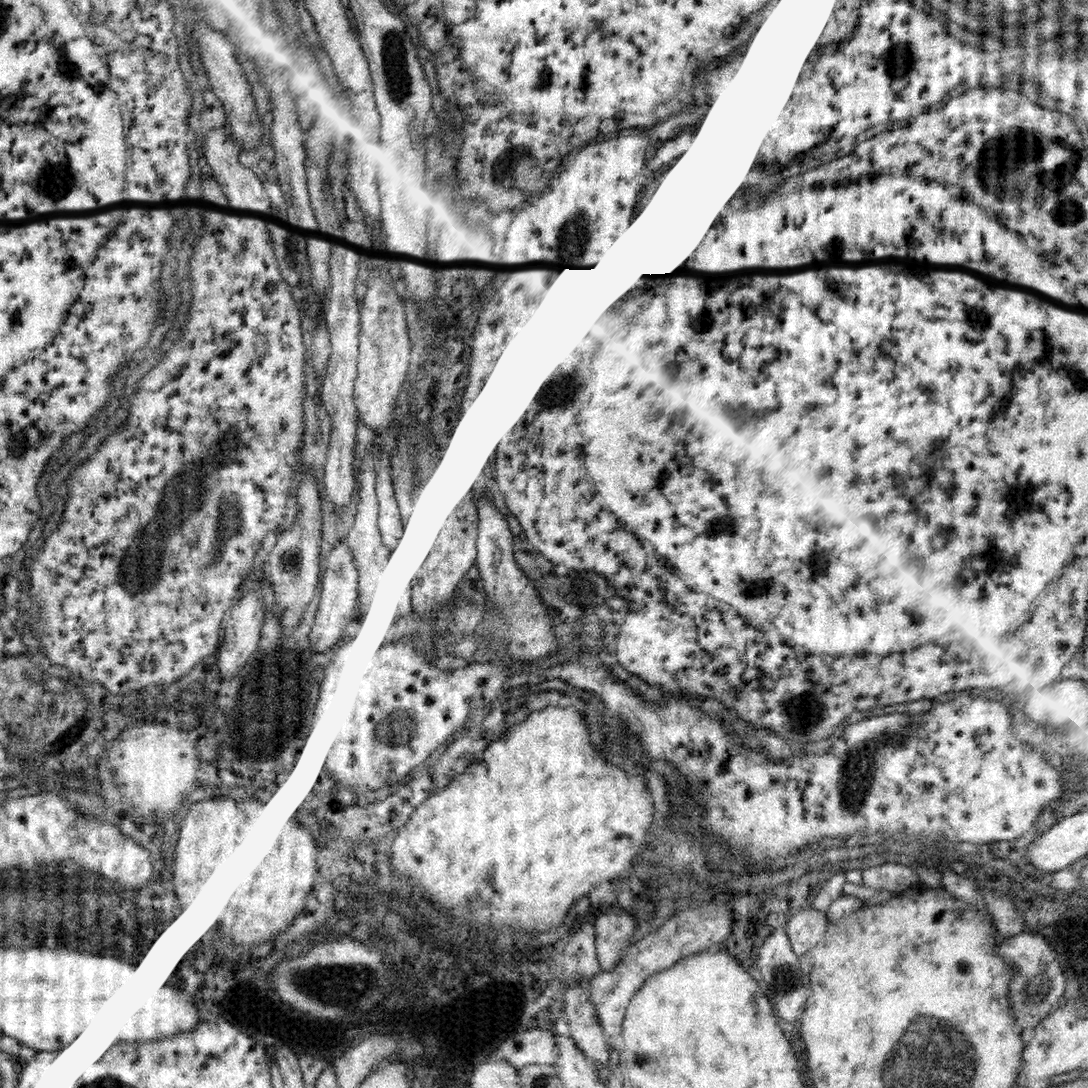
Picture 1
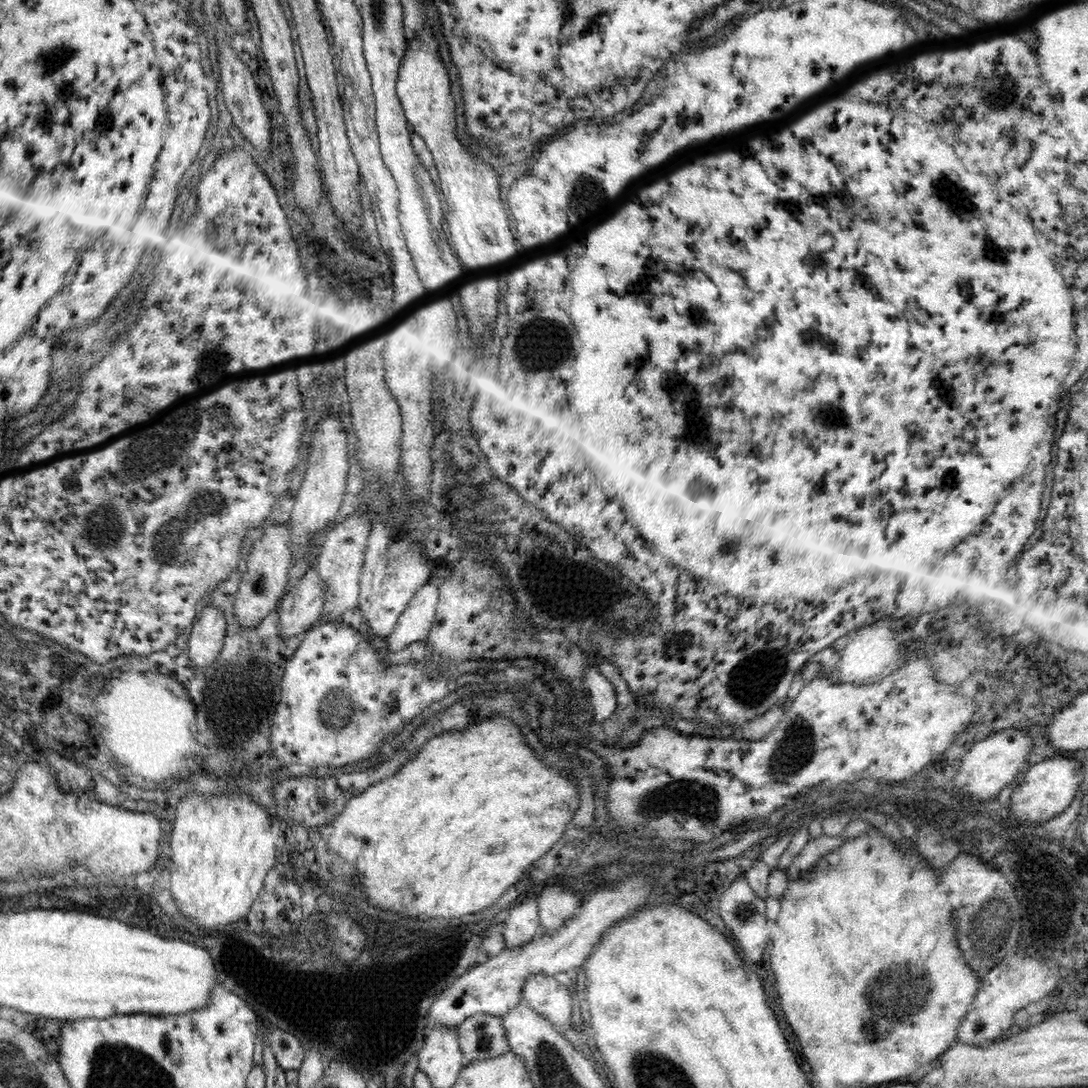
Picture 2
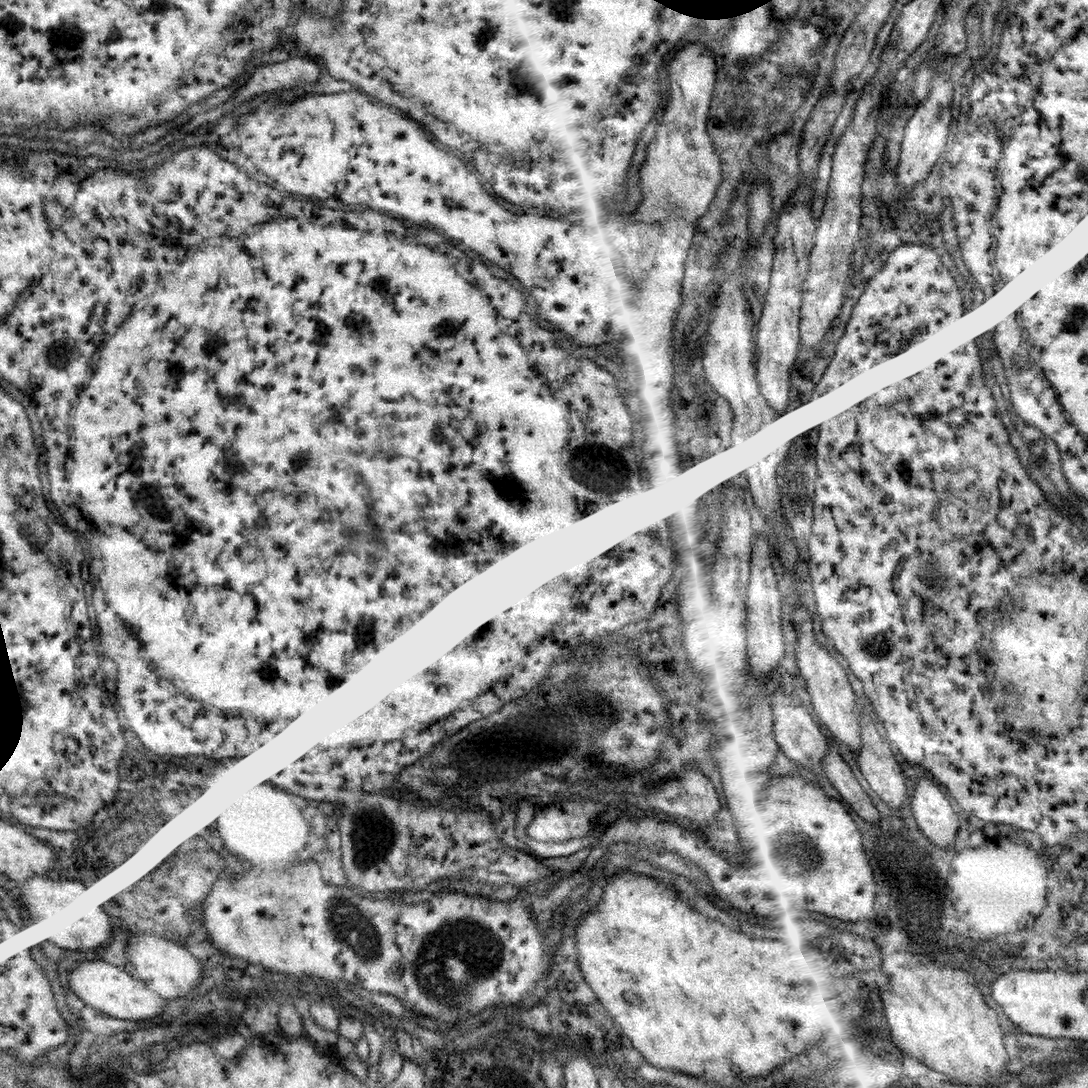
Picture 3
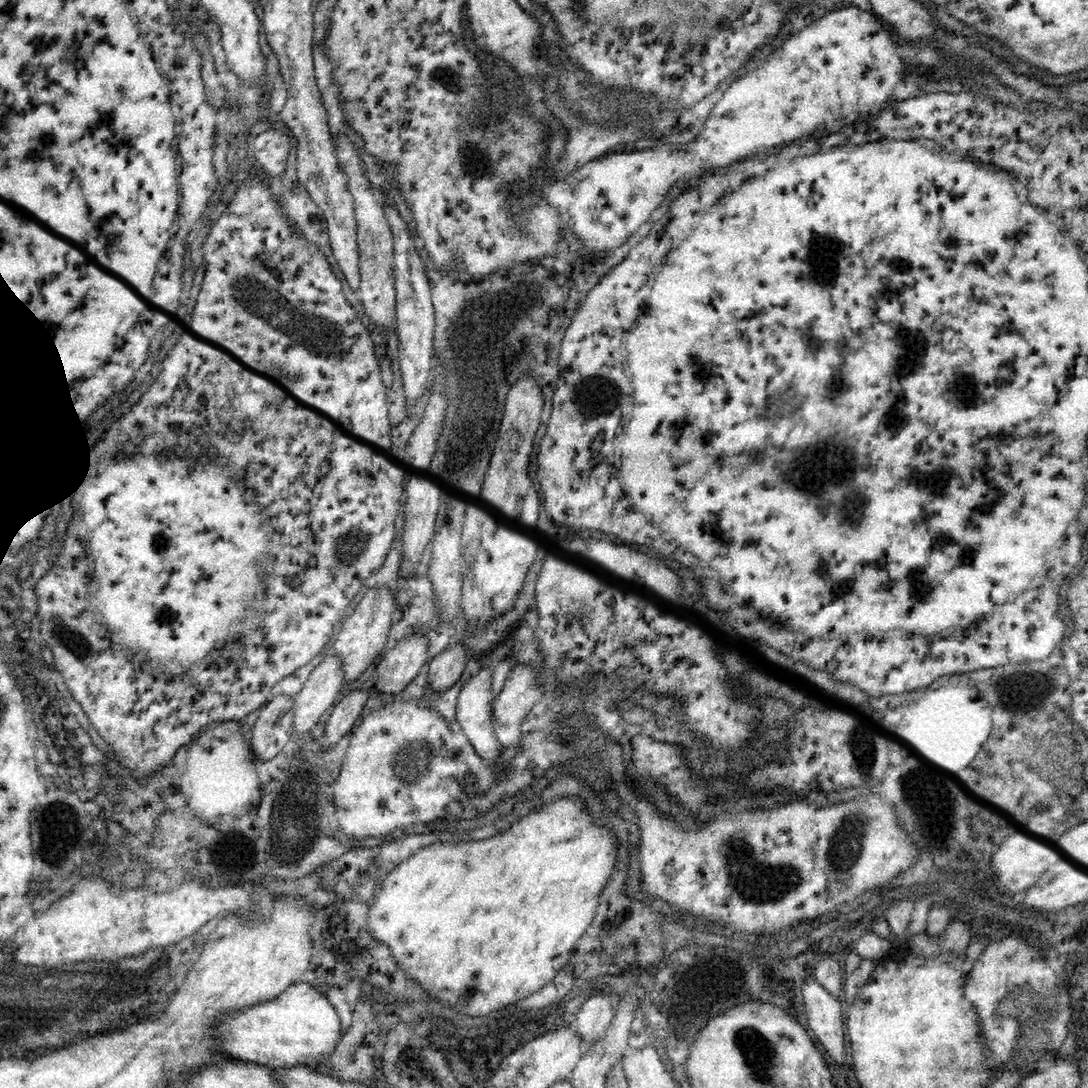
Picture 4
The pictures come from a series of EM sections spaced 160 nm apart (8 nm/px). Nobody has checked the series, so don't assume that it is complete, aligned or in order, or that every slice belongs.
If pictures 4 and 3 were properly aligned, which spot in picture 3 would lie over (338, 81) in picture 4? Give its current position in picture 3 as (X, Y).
(844, 138)

